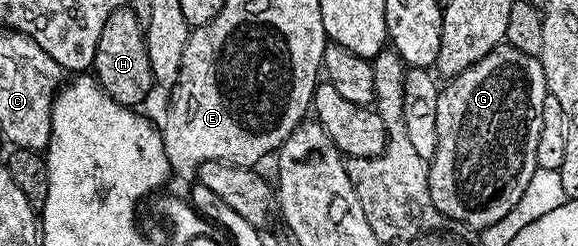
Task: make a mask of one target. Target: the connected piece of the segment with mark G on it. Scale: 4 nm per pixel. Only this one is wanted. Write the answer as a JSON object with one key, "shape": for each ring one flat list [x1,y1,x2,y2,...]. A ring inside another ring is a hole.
{"shape":[[505,42,499,44,494,50,490,50,490,54,486,54,486,58,482,58,474,66,462,70,462,74,451,77,445,84,448,85,443,85,440,88,440,97,438,98,438,150,428,165,430,198,434,202,434,206,438,206,438,210,442,210,442,214,462,222,467,228,481,230,493,226,500,218,505,218,511,208,518,204,519,198,526,191,526,186,530,185,530,178,533,177,537,168,536,151,538,150,538,134,542,130,542,106,550,95,546,74,537,57,522,54,522,50,514,50,514,46]]}

